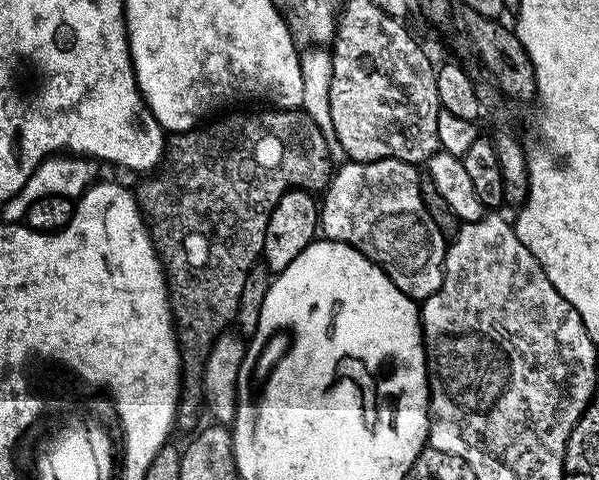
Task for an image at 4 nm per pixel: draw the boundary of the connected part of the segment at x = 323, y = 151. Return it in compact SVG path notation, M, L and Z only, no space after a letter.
M265 108L259 114L234 114L231 118L222 118L219 122L214 122L215 120L207 121L205 124L199 125L197 128L192 130L185 130L183 134L174 134L173 137L169 139L166 153L160 163L160 165L151 173L149 176L143 177L146 178L143 180L139 186L136 186L136 197L138 200L139 206L142 207L142 216L146 220L147 226L150 227L150 239L154 242L154 248L158 252L158 258L162 261L161 269L166 271L166 284L170 291L170 308L174 312L174 325L178 332L178 351L182 354L182 376L184 379L184 389L180 394L180 401L178 404L178 420L177 425L182 426L186 430L193 431L195 429L194 421L198 418L198 410L200 414L200 407L203 405L202 401L202 373L206 367L206 361L208 360L208 352L212 348L212 344L217 340L219 334L223 333L227 329L226 326L235 321L238 316L238 301L240 300L240 292L244 292L244 284L248 280L248 272L254 266L259 265L260 259L262 258L262 249L264 248L264 236L268 232L268 220L272 216L272 208L276 208L276 204L282 196L284 196L286 190L308 190L311 192L322 192L325 191L326 187L330 185L330 180L332 177L332 165L330 166L330 146L328 143L328 135L319 128L317 124L314 123L313 119L306 114L305 110L299 108L296 110L279 110L277 108Z

